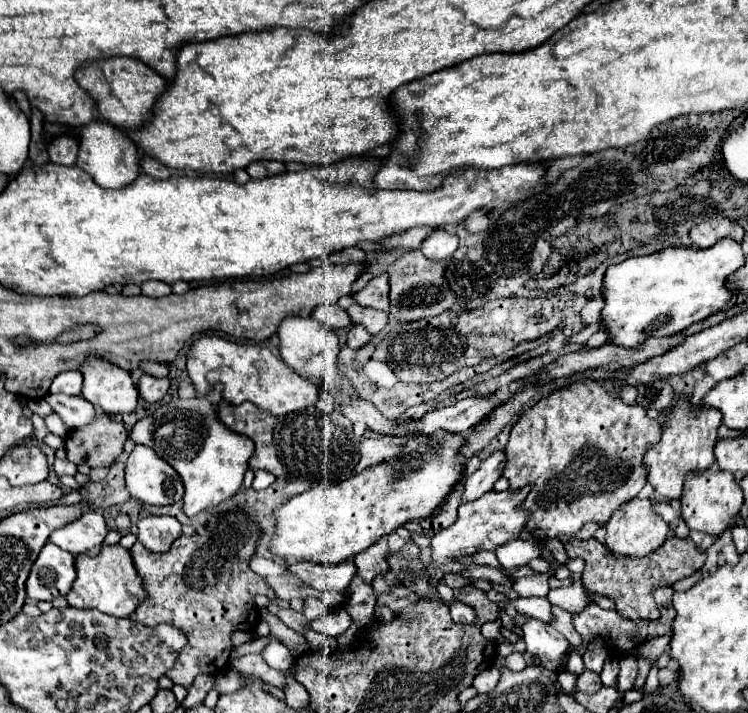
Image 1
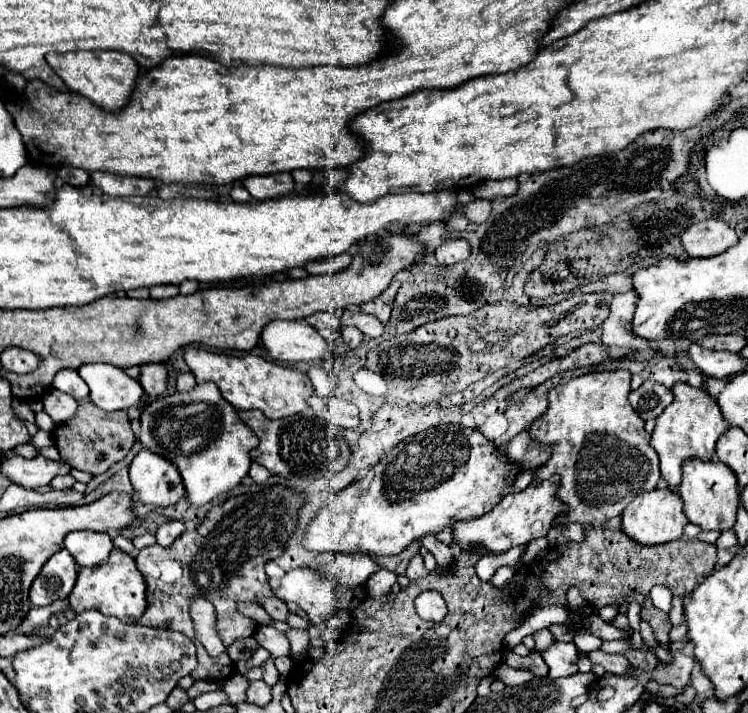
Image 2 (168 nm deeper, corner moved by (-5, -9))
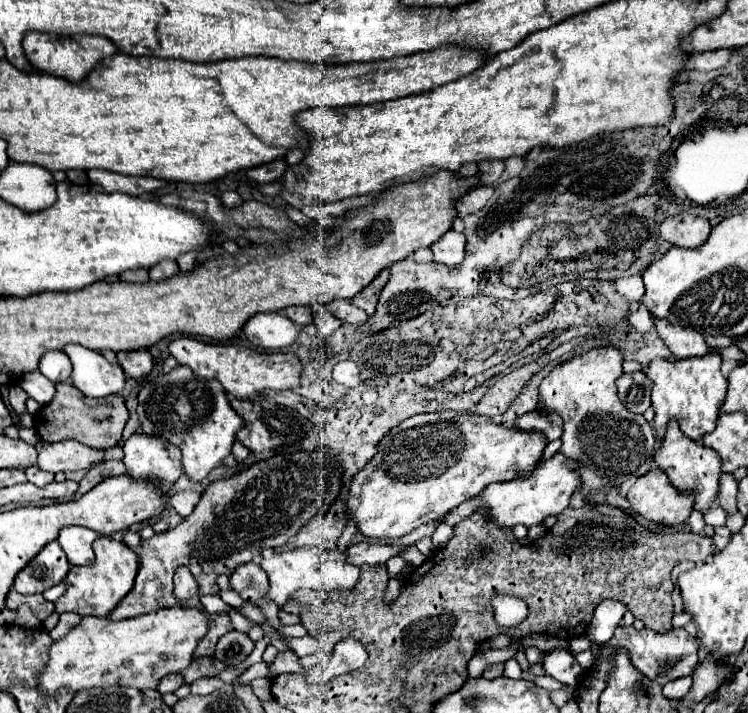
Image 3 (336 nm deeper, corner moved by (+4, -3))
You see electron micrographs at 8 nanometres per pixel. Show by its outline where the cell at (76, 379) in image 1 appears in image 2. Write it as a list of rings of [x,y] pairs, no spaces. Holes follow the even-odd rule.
[[[61,370],[59,374],[55,374],[53,386],[61,392],[71,394],[77,402],[83,402],[89,398],[89,388],[77,370]]]

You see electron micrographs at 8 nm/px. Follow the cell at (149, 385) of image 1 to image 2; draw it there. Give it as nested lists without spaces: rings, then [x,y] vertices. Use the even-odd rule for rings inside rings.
[[[143,364],[139,366],[141,374],[139,374],[139,384],[143,386],[145,394],[149,394],[151,398],[163,396],[167,392],[167,370],[163,364]]]

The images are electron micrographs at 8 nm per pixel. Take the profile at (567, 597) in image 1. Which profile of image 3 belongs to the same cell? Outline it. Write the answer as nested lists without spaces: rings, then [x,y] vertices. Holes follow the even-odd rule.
[[[602,600],[594,610],[593,618],[586,630],[586,636],[592,642],[608,642],[618,628],[626,606],[618,600]]]

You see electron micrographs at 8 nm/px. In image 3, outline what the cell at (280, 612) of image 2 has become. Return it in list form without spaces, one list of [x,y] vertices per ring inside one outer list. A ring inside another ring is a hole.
[[[254,562],[236,568],[236,572],[230,576],[230,584],[248,604],[258,604],[258,600],[268,592],[266,572],[262,572],[262,568]]]

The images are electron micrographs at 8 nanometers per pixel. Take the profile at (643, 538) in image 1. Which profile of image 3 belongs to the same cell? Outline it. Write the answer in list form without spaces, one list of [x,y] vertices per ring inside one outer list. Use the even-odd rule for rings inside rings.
[[[652,468],[646,476],[638,478],[626,498],[632,504],[632,510],[644,520],[664,526],[684,524],[694,502],[690,496],[674,490],[660,468]]]

